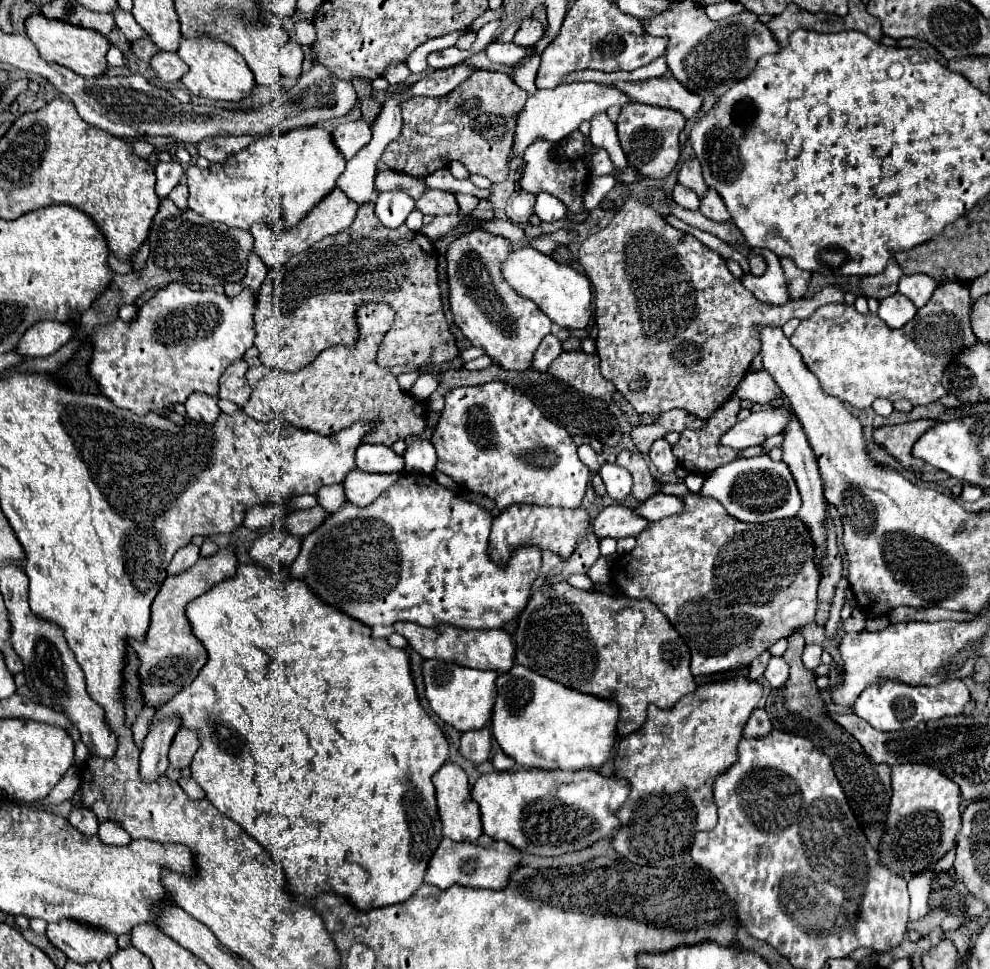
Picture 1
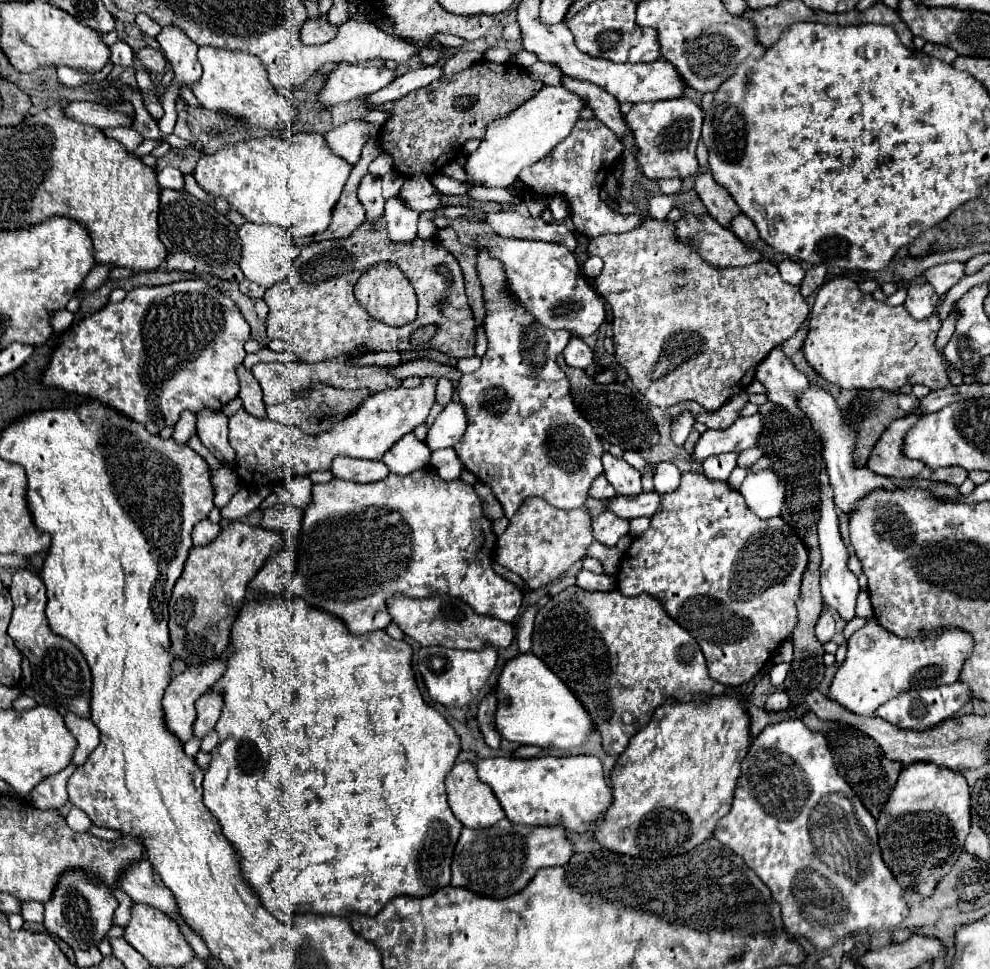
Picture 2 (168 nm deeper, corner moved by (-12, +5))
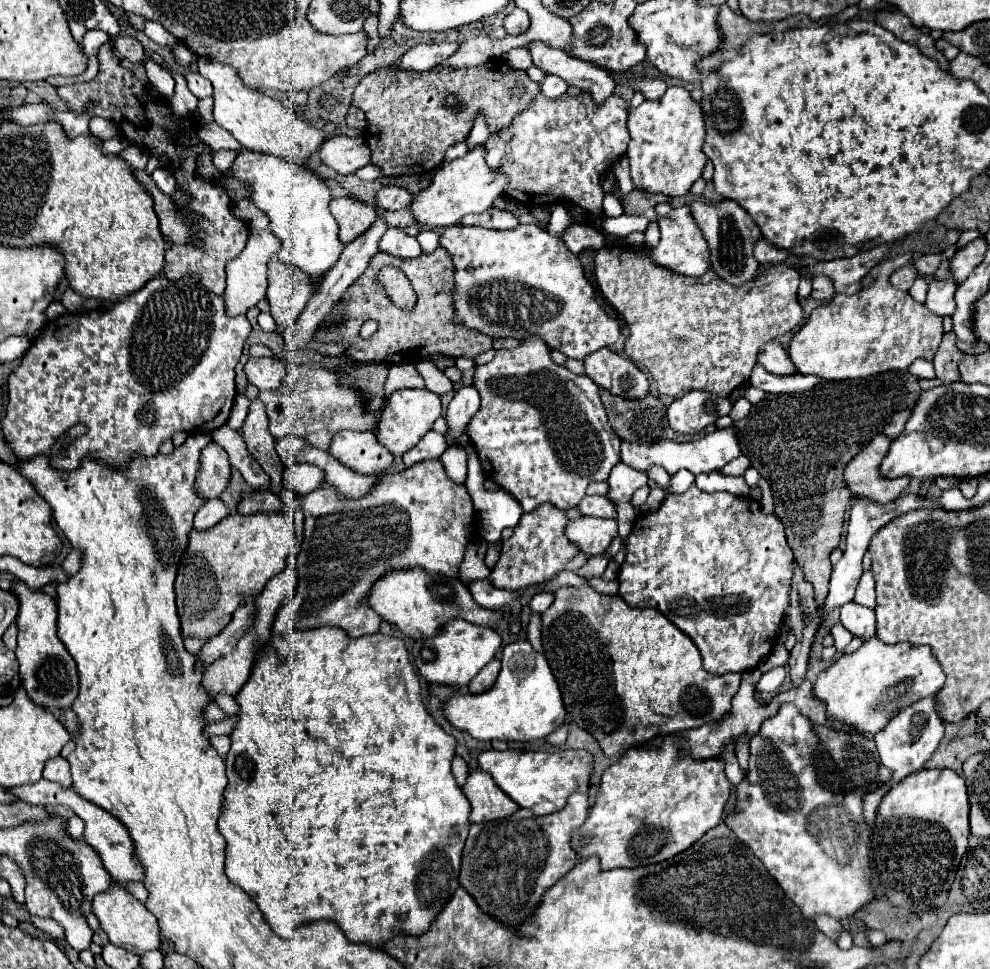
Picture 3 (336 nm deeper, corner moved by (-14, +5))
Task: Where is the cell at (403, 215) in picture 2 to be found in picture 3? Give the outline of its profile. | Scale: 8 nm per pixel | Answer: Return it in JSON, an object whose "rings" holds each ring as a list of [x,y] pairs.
{"rings":[[[389,228],[379,240],[379,250],[391,256],[397,256],[401,260],[411,260],[421,254],[417,238],[407,236],[401,228]]]}

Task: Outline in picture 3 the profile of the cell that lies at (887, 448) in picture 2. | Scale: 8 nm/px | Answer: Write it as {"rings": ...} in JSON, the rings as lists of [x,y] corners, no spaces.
{"rings":[[[883,434],[875,436],[845,468],[845,484],[853,498],[867,498],[879,504],[893,502],[909,486],[909,478],[883,480],[879,476],[879,460],[887,454],[891,440]]]}

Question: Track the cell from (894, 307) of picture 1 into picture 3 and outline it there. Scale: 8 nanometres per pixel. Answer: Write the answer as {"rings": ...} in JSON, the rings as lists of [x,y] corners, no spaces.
{"rings":[[[951,278],[933,280],[929,284],[925,306],[939,316],[951,316],[955,310],[955,290],[957,290],[957,284]]]}

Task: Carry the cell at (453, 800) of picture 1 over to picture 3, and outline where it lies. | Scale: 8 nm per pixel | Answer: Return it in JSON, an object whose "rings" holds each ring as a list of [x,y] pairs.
{"rings":[[[481,770],[469,772],[467,784],[463,786],[465,796],[471,802],[471,822],[489,822],[499,820],[515,814],[519,804],[513,804],[509,796],[491,780],[491,776],[483,774]]]}

